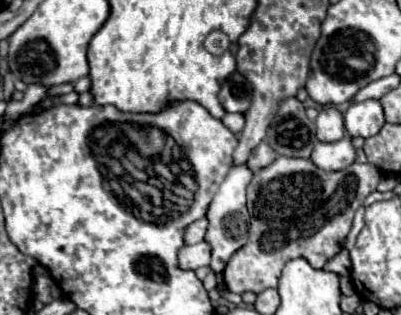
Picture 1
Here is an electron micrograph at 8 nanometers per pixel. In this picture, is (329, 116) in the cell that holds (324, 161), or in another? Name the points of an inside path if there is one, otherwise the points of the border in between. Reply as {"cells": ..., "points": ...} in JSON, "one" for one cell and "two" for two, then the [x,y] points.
{"cells":"two","points":[[318,141],[330,143],[337,142],[337,140],[341,140],[341,138],[344,138],[347,134]]}

